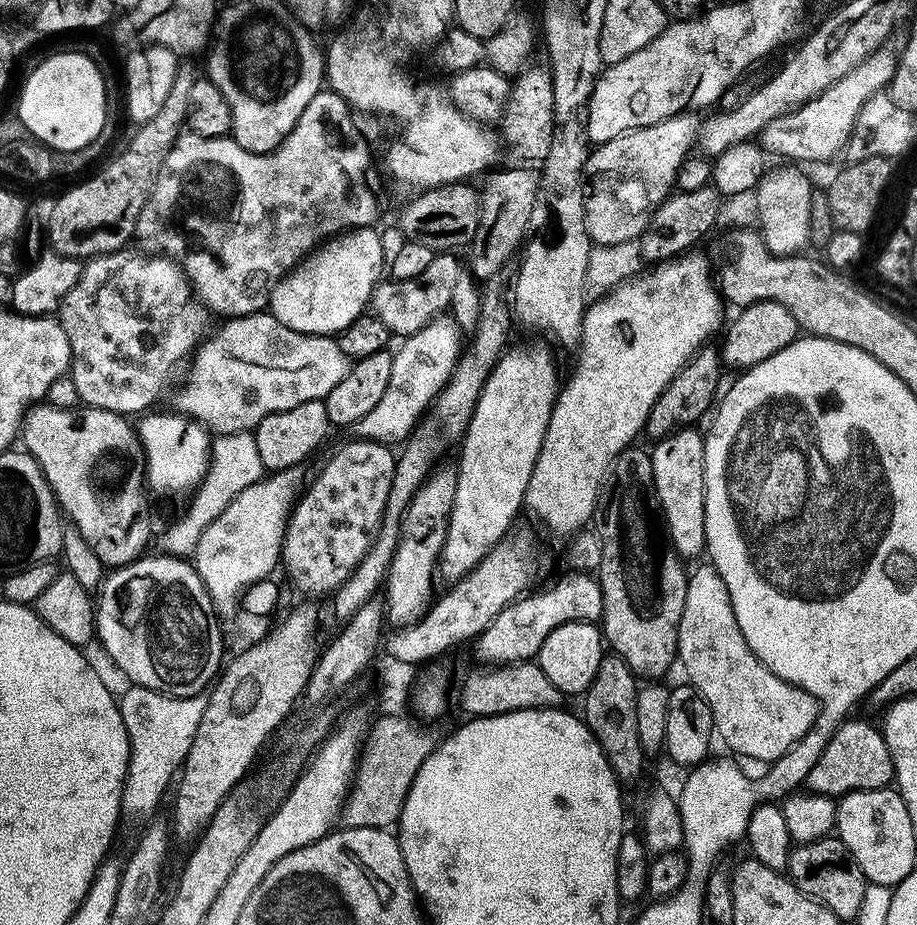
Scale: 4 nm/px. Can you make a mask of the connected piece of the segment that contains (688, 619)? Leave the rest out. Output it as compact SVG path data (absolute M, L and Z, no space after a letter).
M700 562L691 569L688 577L688 589L686 590L686 606L682 606L682 618L678 626L678 646L676 647L676 655L678 657L679 667L684 667L687 683L697 688L702 694L702 698L706 698L706 702L712 711L714 718L714 732L717 737L724 739L724 744L732 752L737 752L740 756L749 756L752 760L764 760L763 762L771 762L777 760L782 754L786 754L797 742L804 737L810 730L810 726L814 726L820 714L820 705L816 703L810 694L806 694L806 690L802 690L798 686L794 686L790 682L786 682L782 678L778 678L778 674L774 674L765 664L750 650L750 646L746 642L746 638L742 638L742 630L738 630L738 618L734 618L734 606L730 602L730 590L726 590L726 582L722 582L722 574L718 574L718 570L711 562Z

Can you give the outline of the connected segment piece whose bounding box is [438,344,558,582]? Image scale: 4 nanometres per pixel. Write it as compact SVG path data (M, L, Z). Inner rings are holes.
M540 344L509 347L486 378L474 406L474 414L459 445L460 464L456 468L454 506L438 565L439 575L445 576L448 582L462 579L495 544L499 544L509 535L508 527L524 508L524 495L530 486L530 474L534 474L534 462L538 462L538 454L546 438L546 426L550 422L552 405L556 403L557 395L556 360L552 357L551 350Z

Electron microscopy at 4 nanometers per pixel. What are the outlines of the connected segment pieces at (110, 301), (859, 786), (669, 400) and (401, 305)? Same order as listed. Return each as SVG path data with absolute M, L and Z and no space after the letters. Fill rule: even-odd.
M136 246L119 248L116 252L94 256L87 261L80 269L80 280L75 287L68 292L62 301L62 323L66 334L70 338L70 354L72 355L72 367L70 375L74 378L74 387L80 395L81 405L90 408L101 408L111 412L121 414L133 414L132 412L143 413L151 409L156 398L163 394L164 387L172 380L172 375L176 372L176 367L180 363L187 361L190 354L195 353L202 341L209 335L208 316L210 312L207 307L194 295L194 289L188 273L185 272L183 263L179 259L163 254L149 254L147 251L139 252Z
M845 719L841 723L834 738L830 738L826 750L822 750L822 758L814 762L814 770L810 770L806 781L809 793L839 798L848 792L886 788L893 783L894 769L883 732L875 723L867 724L864 720L852 719Z
M705 346L695 352L686 362L686 366L682 366L682 370L678 370L678 374L670 378L666 390L658 394L658 402L654 402L646 425L646 436L649 436L649 441L663 440L677 428L692 426L699 422L703 415L710 411L717 399L716 387L721 375L722 361L715 347Z
M441 252L433 255L430 266L426 266L426 270L422 270L422 274L418 274L418 278L406 278L405 280L388 278L377 284L375 290L372 291L370 308L375 316L382 318L382 322L386 322L386 326L392 331L393 337L403 338L405 336L412 336L418 330L426 327L437 316L445 315L453 307L452 299L454 298L454 290L466 280L465 265L462 263L462 260L462 265L460 265L460 260L456 256L459 255L452 252Z

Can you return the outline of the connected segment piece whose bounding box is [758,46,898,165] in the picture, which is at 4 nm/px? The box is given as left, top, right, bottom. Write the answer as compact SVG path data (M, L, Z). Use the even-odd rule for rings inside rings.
M885 46L874 50L866 62L862 62L846 74L846 78L838 78L834 86L830 86L818 98L806 102L794 112L774 118L760 131L758 143L765 153L776 156L789 156L789 161L803 162L805 165L816 164L819 160L832 160L839 157L848 145L854 124L858 122L858 112L876 92L883 92L891 85L896 73L897 49Z

